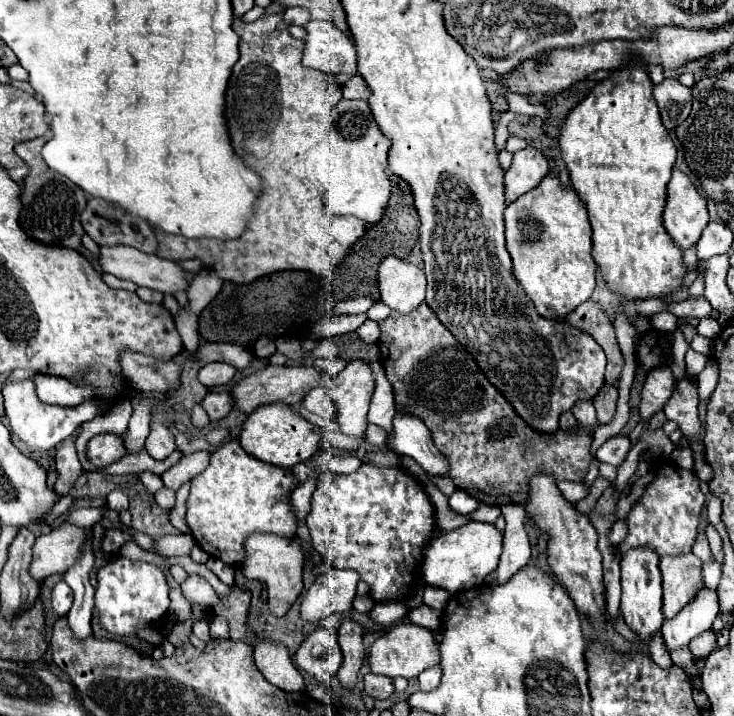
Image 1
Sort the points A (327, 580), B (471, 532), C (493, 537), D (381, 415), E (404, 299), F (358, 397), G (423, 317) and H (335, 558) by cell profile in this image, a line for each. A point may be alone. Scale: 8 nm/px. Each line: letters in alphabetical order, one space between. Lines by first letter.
A
B C
D
E
F
G
H

